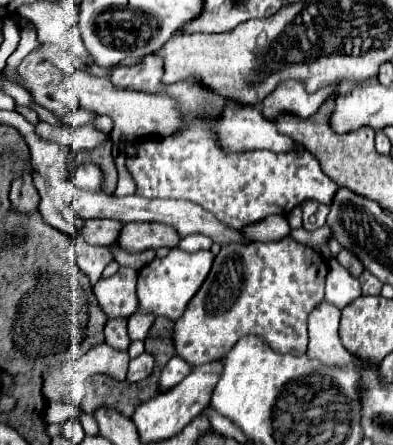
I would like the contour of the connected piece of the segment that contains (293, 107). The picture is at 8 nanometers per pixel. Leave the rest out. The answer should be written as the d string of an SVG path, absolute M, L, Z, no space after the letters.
M283 84L279 92L273 92L271 96L267 96L267 100L263 102L263 114L269 120L273 120L281 112L289 112L289 114L307 118L315 114L323 98L327 98L333 92L335 92L335 86L327 86L327 88L317 90L315 94L307 94L303 84Z

